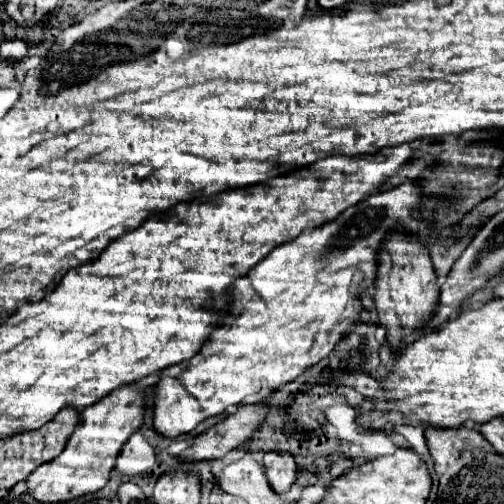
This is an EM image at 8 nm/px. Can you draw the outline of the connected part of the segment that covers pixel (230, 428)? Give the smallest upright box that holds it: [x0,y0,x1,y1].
[176,402,270,462]

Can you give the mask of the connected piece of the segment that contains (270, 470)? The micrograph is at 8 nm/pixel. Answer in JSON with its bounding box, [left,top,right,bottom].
[264,452,298,494]

